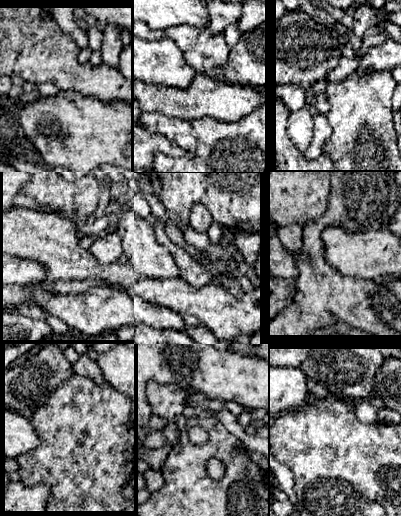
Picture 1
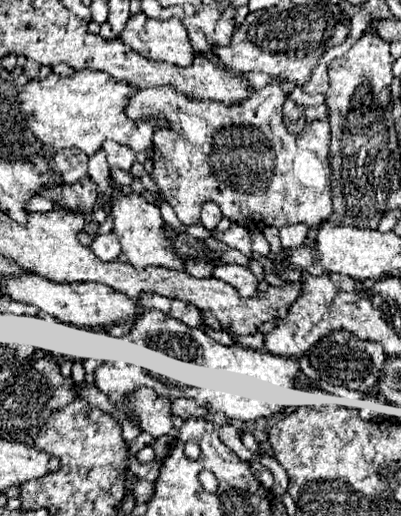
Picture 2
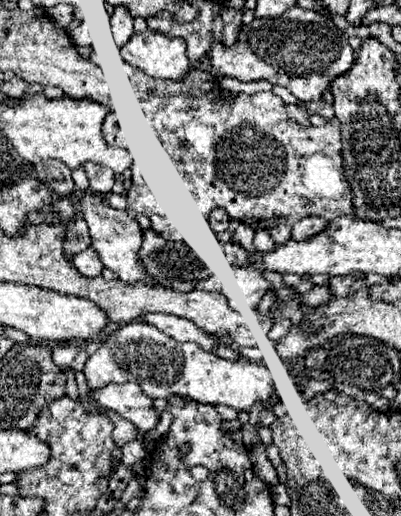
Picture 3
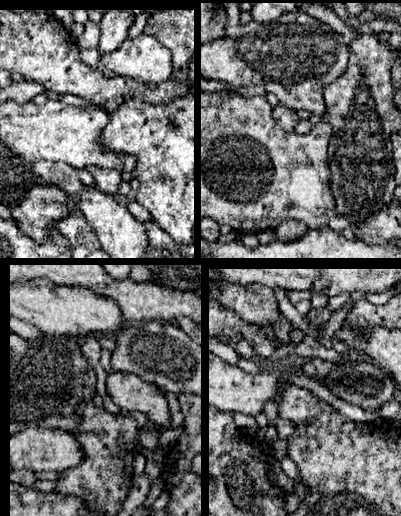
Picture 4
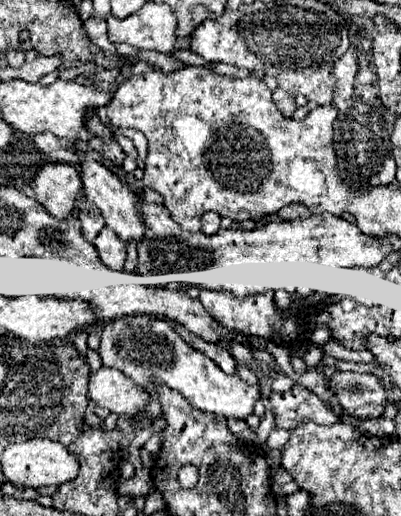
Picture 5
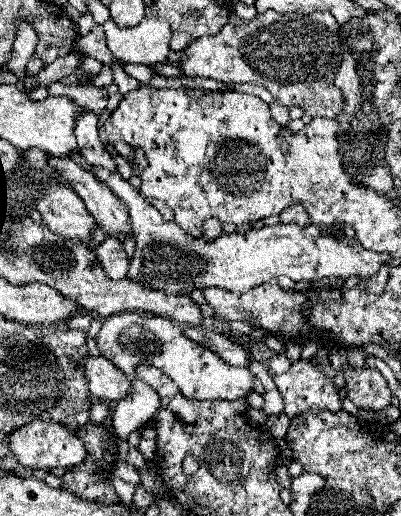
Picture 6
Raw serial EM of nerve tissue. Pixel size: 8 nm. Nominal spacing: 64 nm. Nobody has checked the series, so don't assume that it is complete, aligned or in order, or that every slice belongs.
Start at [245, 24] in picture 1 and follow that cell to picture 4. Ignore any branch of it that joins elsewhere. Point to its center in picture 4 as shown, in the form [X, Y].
[270, 8]

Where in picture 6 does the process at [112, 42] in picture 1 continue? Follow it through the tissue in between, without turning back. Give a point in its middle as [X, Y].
[128, 9]

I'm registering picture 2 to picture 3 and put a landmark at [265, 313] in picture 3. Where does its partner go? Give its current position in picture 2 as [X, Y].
[262, 307]

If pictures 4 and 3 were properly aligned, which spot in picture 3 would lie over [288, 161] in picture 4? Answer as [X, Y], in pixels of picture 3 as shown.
[300, 152]

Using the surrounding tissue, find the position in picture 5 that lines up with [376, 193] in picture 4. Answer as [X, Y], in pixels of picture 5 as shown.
[377, 177]

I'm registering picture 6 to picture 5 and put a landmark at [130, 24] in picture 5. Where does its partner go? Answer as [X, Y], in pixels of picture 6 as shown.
[128, 41]

